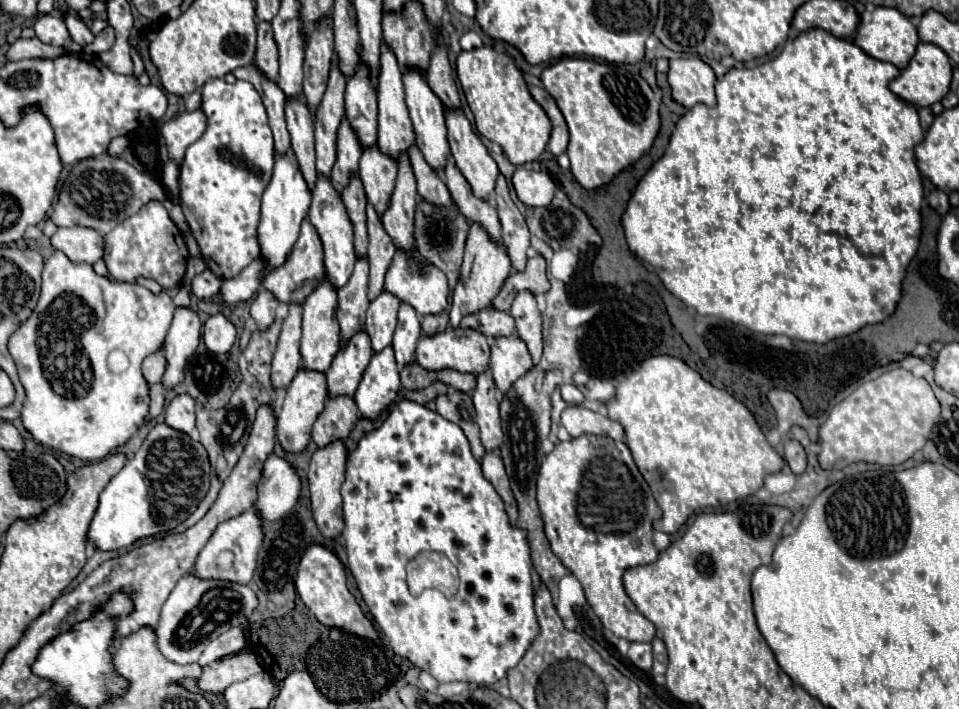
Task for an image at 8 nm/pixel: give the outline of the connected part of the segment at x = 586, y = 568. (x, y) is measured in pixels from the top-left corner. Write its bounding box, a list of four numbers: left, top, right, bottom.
[537,436,661,642]

